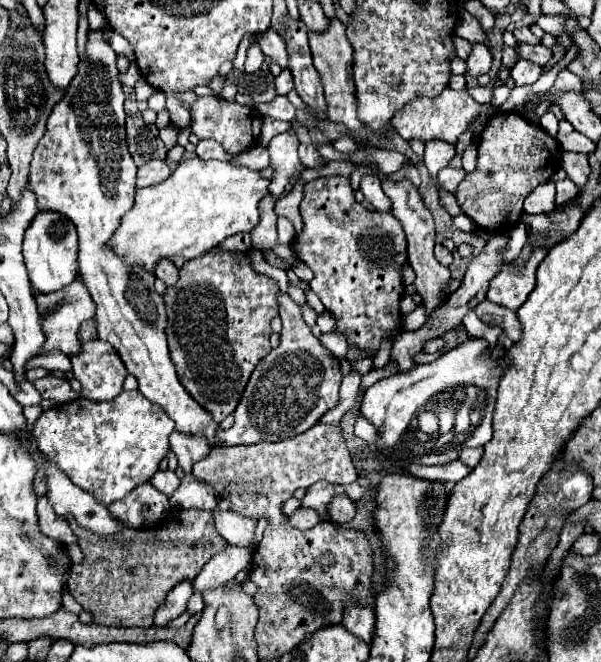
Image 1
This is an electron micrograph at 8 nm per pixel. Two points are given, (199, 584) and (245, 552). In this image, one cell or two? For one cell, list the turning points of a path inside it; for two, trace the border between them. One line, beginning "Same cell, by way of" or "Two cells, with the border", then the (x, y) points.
Same cell, by way of (220, 566)

